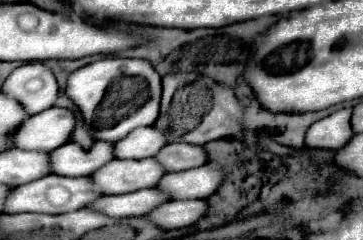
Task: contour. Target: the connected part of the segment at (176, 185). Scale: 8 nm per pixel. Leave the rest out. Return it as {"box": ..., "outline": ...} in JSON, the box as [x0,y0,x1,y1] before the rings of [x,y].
{"box":[155,165,223,199],"outline":[[[201,165],[195,169],[167,173],[155,185],[169,199],[207,199],[223,181],[223,171],[215,165]]]}

